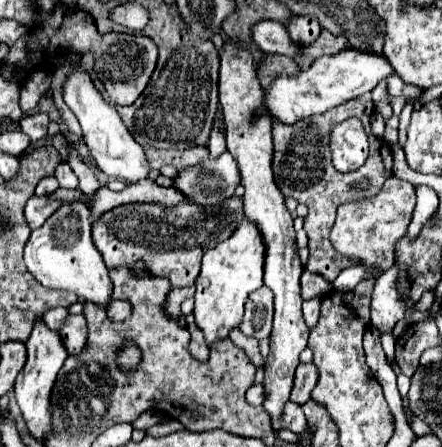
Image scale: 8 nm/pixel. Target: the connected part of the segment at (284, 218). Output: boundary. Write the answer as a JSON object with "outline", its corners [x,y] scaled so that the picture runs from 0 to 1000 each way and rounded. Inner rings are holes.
{"outline":[[[507,101],[498,110],[498,186],[493,186],[493,204],[498,204],[498,235],[502,235],[502,257],[507,257],[507,280],[511,280],[511,320],[516,320],[516,338],[534,351],[543,387],[548,387],[548,414],[557,423],[552,432],[552,472],[557,481],[588,508],[593,526],[597,526],[597,548],[602,548],[602,593],[597,593],[597,638],[606,638],[620,655],[620,736],[611,749],[611,794],[602,803],[597,817],[597,866],[602,866],[602,897],[597,897],[597,915],[611,928],[633,928],[633,919],[643,915],[643,902],[652,897],[652,884],[661,875],[661,852],[665,852],[665,830],[674,821],[674,794],[692,781],[692,763],[697,763],[697,745],[701,736],[692,732],[688,714],[683,714],[683,669],[679,669],[679,615],[688,606],[679,579],[674,579],[674,553],[670,553],[670,530],[665,530],[665,508],[661,508],[661,485],[656,472],[647,468],[643,454],[643,436],[633,432],[633,423],[620,409],[620,391],[615,391],[615,271],[611,266],[570,266],[570,248],[579,248],[579,239],[588,239],[588,221],[593,221],[593,195],[584,186],[579,172],[579,145],[570,132],[570,119],[561,114],[561,105],[552,101]]]}

